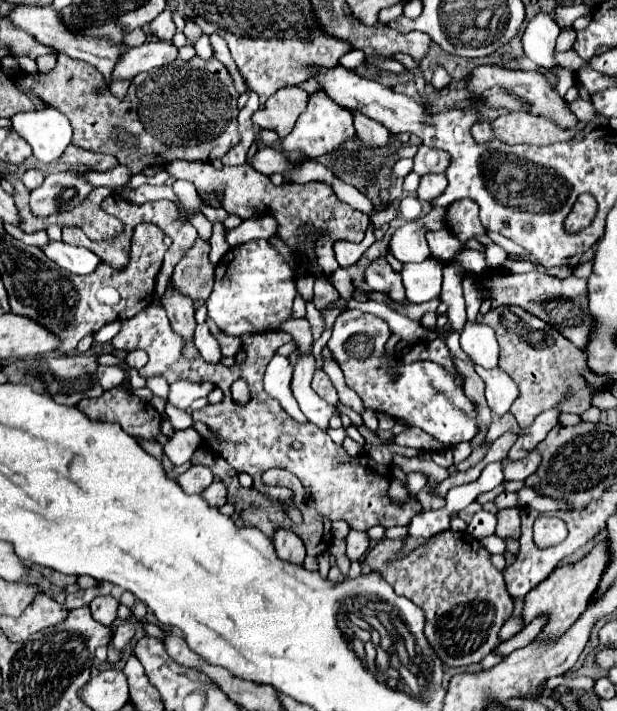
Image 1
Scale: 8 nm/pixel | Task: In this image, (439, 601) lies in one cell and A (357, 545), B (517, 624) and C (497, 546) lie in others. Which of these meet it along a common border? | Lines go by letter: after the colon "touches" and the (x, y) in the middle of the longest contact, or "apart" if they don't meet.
A: touches (367, 551)
B: touches (500, 629)
C: touches (484, 547)

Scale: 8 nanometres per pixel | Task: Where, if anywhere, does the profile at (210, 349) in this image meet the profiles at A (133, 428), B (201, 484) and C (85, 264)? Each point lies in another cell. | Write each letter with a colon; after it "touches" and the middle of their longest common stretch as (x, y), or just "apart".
A: apart
B: apart
C: apart

